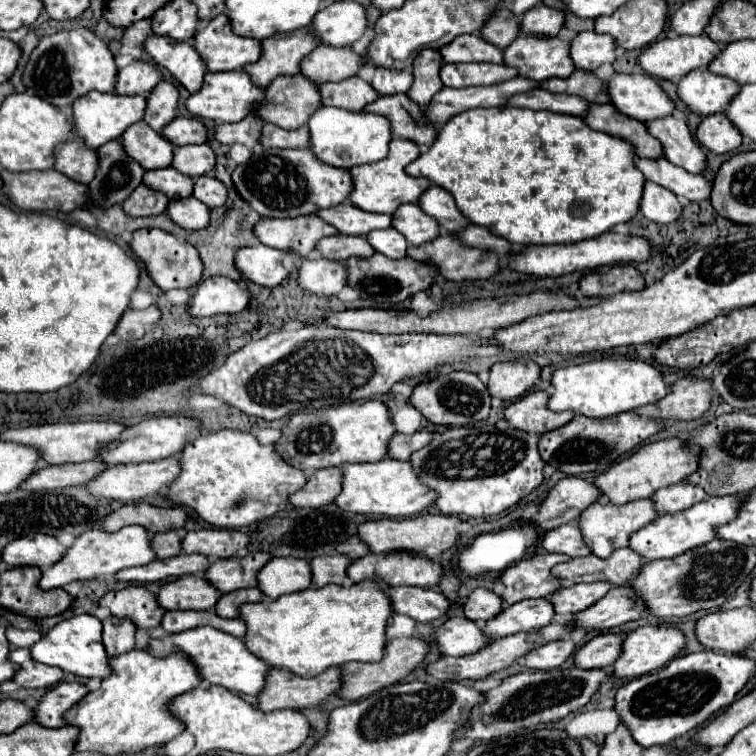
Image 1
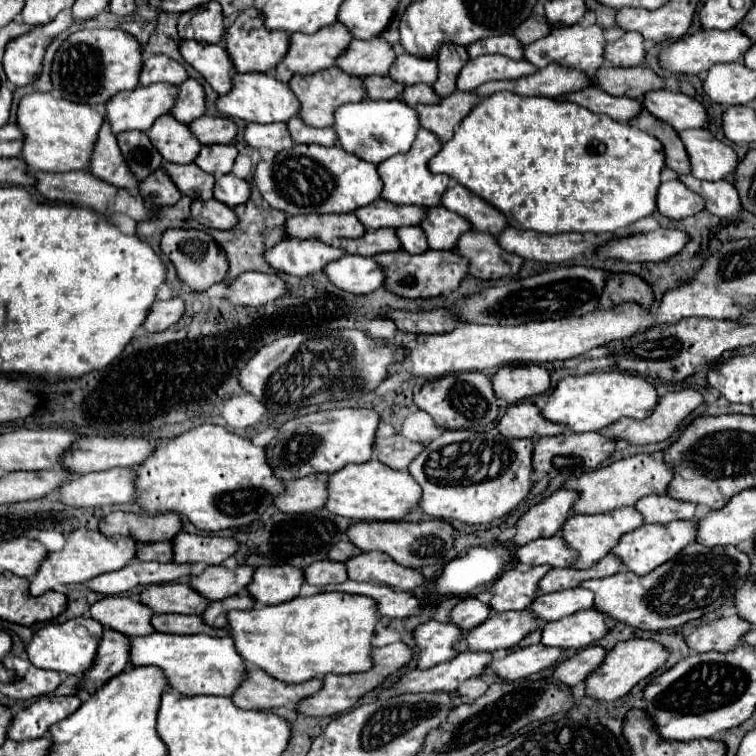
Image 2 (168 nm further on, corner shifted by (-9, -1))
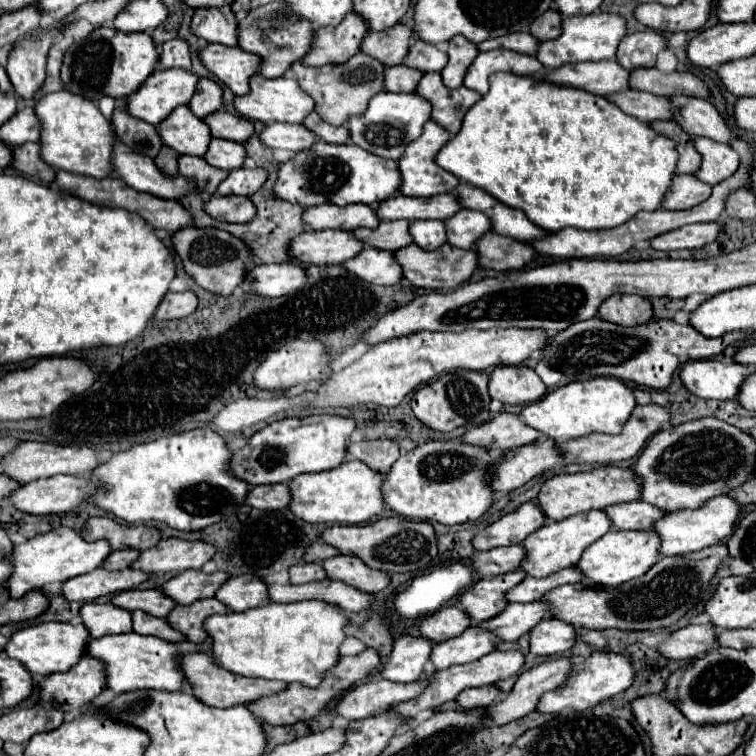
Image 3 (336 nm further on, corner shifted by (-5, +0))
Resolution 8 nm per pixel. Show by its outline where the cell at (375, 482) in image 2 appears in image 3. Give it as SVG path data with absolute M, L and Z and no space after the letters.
M347 458L337 468L317 474L299 474L299 478L293 478L289 482L289 510L295 518L310 523L363 524L383 510L381 484L383 476L379 472L367 468L363 462Z

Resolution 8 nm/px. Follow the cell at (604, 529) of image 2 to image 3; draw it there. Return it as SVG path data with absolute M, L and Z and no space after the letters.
M589 510L585 514L577 514L577 516L565 518L561 522L551 522L543 528L535 530L521 542L521 546L525 548L525 558L517 570L523 570L529 576L547 576L557 570L575 566L577 560L581 558L583 550L589 544L593 544L595 540L599 540L603 534L607 534L611 528L613 528L613 524L603 510Z

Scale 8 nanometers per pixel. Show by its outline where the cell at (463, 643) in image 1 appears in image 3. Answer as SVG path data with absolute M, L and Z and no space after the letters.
M399 636L393 644L389 662L379 670L379 678L401 684L419 680L425 670L425 664L429 662L431 648L431 642L421 636Z

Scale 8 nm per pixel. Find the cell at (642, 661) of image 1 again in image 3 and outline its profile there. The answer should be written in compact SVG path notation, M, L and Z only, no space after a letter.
M593 652L589 658L577 660L571 668L571 674L567 676L565 684L543 694L539 700L539 706L535 708L541 714L549 712L561 712L565 708L575 708L575 710L591 710L597 706L597 702L605 698L615 698L617 694L625 692L631 682L633 682L633 664L629 656L623 654L613 654L613 652Z

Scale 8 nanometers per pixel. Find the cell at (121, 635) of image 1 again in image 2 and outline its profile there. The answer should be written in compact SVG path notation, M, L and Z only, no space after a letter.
M103 631L103 641L97 649L95 665L83 675L85 689L95 691L95 683L109 681L113 675L129 667L129 637L119 631Z

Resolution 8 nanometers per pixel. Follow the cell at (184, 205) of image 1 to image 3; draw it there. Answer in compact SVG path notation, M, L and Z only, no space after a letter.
M213 194L205 202L205 212L221 222L249 222L255 218L255 204L247 196L219 196Z

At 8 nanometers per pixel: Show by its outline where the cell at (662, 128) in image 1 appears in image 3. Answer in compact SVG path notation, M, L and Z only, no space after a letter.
M695 138L695 148L703 156L701 170L695 174L703 182L715 186L737 170L737 152L729 144L713 142L709 138Z

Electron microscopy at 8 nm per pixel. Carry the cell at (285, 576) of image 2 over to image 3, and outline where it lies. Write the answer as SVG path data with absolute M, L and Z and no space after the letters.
M251 574L231 576L215 594L219 602L223 602L231 612L245 612L249 608L257 608L267 598L267 584Z

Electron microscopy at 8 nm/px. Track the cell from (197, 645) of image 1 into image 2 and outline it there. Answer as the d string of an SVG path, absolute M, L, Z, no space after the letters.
M151 633L147 637L131 637L131 663L157 665L165 671L169 685L187 695L233 695L243 683L247 665L235 651L231 637L209 635L163 635Z

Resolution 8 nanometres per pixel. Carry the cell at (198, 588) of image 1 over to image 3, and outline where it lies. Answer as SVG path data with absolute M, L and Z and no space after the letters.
M125 590L125 592L115 594L111 604L129 612L143 610L157 618L167 618L167 614L175 606L175 602L167 598L161 590Z

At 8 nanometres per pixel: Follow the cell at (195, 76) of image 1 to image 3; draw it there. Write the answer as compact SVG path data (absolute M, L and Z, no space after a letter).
M209 44L205 50L201 50L199 56L207 70L213 72L237 96L249 92L249 80L251 76L259 74L261 66L261 58L237 46L229 48L223 44Z

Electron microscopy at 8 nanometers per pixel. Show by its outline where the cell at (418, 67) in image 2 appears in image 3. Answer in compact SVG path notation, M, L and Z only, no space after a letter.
M417 38L411 44L405 64L411 68L417 68L421 72L441 72L443 66L447 64L447 54L443 50L439 50L437 46L431 46L429 42L423 42Z

